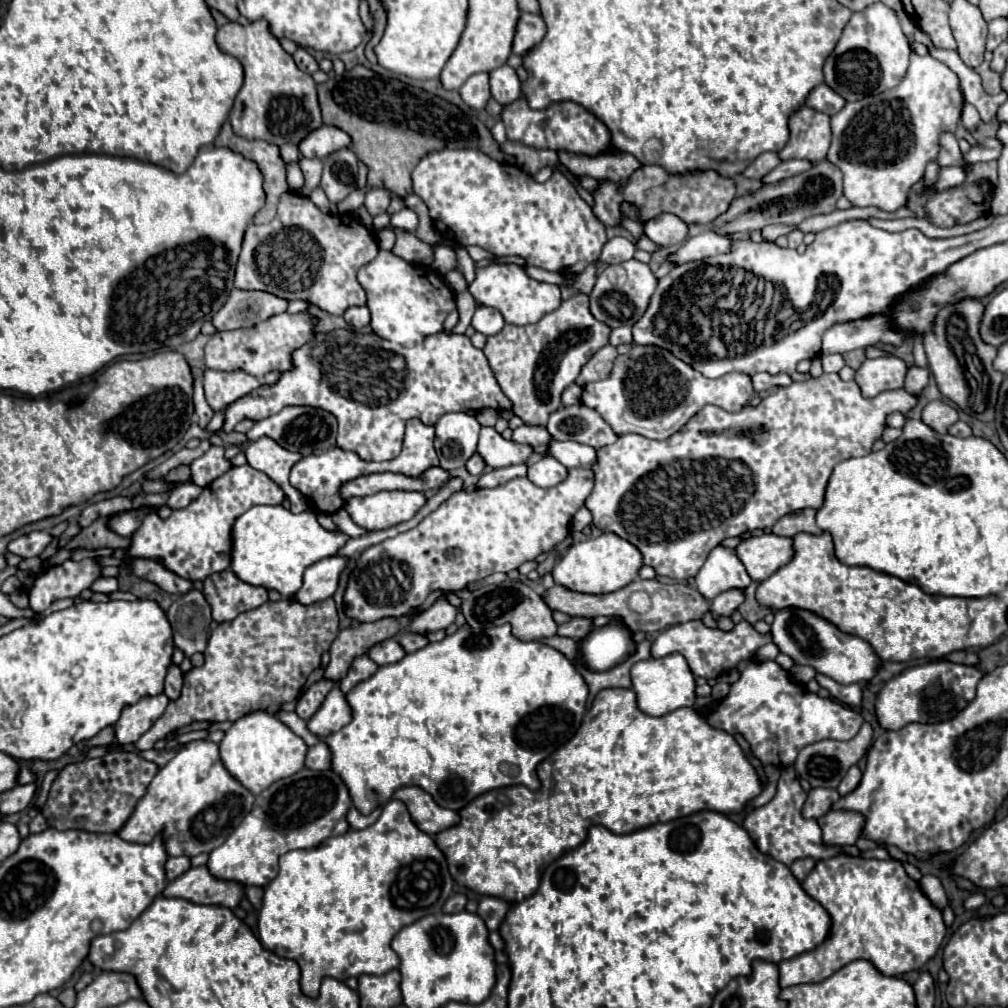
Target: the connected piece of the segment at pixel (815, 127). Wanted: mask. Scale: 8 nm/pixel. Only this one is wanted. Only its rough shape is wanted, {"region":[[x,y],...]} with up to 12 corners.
{"region":[[801,106],[789,118],[781,160],[819,162],[827,156],[827,114]]}

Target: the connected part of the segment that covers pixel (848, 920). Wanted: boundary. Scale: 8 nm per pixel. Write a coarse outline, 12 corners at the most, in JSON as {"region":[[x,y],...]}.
{"region":[[833,856],[801,886],[829,912],[781,988],[853,960],[921,970],[941,910],[897,860]]}

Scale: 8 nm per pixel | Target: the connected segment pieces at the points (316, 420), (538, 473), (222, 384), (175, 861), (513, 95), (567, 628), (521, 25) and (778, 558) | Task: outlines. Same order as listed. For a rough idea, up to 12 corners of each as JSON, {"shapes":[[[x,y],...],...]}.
{"shapes":[[[285,406],[255,422],[269,436],[307,456],[335,446],[337,418],[313,406]],[[551,456],[531,464],[527,478],[551,488],[567,476],[567,468]],[[207,368],[205,398],[215,412],[261,386],[241,370]],[[187,856],[169,858],[165,864],[167,880],[175,880],[189,870]],[[507,64],[489,74],[491,96],[501,106],[521,96],[519,78]],[[571,618],[557,626],[559,636],[581,640],[591,630],[591,620]],[[521,12],[513,54],[527,54],[545,36],[539,14]],[[761,534],[735,554],[761,582],[791,560],[789,538]]]}

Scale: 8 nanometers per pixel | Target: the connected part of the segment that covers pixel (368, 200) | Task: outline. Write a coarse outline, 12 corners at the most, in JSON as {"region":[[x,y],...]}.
{"region":[[371,188],[365,206],[371,216],[387,210],[393,194],[387,188]]}

